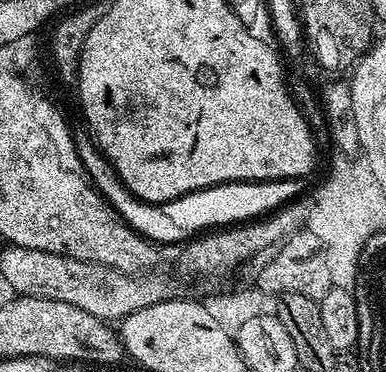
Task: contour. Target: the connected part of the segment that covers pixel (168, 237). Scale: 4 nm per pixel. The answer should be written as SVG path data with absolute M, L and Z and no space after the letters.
M80 125L80 128L75 128L74 138L76 152L93 187L107 199L109 205L132 226L134 231L156 245L176 243L179 239L187 240L209 229L223 229L229 225L239 225L245 221L259 219L275 211L277 207L299 200L306 185L304 179L219 183L217 187L203 187L201 191L191 191L189 195L172 199L168 203L146 203L143 199L137 199L117 177L112 164L101 155L100 148L92 140L92 132L87 126Z

